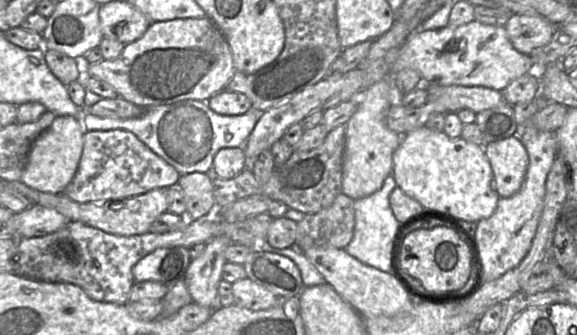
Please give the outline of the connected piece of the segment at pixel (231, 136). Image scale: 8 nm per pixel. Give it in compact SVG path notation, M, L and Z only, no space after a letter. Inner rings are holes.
M185 100L173 104L145 108L145 112L140 117L129 119L101 118L88 114L86 109L82 109L82 123L84 132L124 130L133 133L156 155L173 166L183 176L195 172L212 173L216 154L224 148L242 148L253 132L261 114L262 112L251 109L243 115L226 116L211 110L207 102Z

